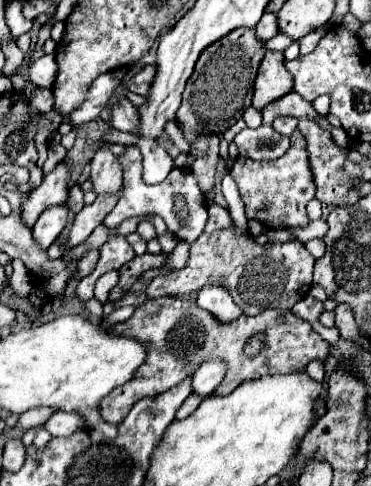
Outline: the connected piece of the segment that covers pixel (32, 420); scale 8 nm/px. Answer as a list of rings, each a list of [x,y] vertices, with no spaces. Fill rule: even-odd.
[[[32,408],[24,414],[20,414],[20,420],[18,420],[18,426],[24,428],[24,430],[30,430],[34,426],[40,426],[44,424],[44,420],[48,420],[52,414],[56,412],[56,408]]]

